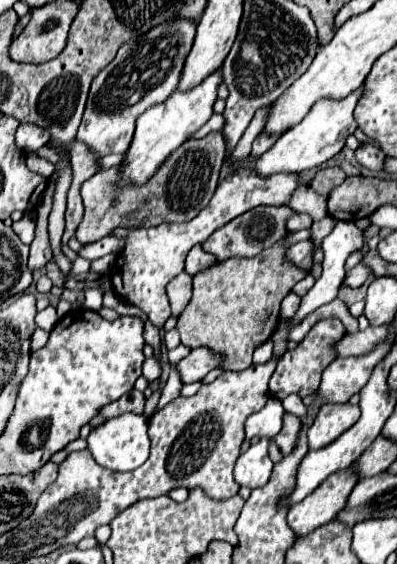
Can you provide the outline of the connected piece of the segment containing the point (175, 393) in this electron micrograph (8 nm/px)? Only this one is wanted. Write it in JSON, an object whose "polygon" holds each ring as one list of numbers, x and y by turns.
{"polygon":[[171,363,171,373,169,373,167,385,165,385,163,393,161,393,161,399,159,399,157,409,161,409,163,405,167,405,169,401,177,399,177,397,179,397,179,393,181,393,181,387,183,387,183,383,179,381,179,373,175,373,175,363]]}

